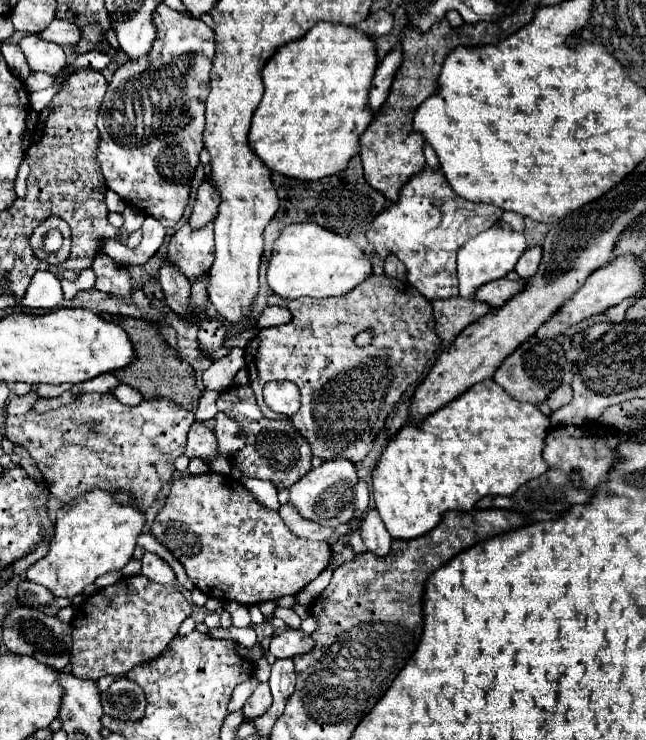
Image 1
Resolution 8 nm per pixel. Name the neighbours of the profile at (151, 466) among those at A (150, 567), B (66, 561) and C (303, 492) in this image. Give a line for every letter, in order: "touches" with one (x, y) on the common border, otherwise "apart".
A: apart
B: touches (108, 493)
C: apart

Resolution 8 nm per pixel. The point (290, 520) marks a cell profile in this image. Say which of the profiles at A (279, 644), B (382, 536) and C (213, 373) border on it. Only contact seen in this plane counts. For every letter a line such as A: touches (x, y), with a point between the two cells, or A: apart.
A: apart
B: apart
C: apart

